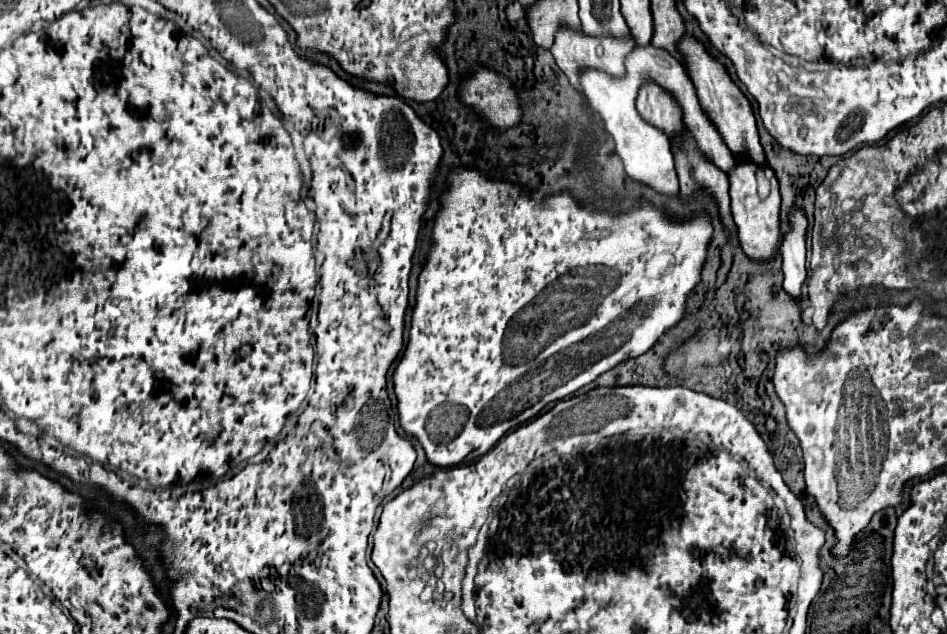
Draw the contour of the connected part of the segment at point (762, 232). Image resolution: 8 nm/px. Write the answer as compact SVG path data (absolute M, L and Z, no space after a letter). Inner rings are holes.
M737 159L733 165L733 173L727 173L729 177L729 195L731 195L731 215L737 225L739 241L743 251L751 259L771 259L775 249L779 247L781 233L779 233L779 205L781 205L781 195L779 195L779 181L769 165L751 165L747 159ZM757 169L765 171L765 177L769 179L769 193L767 197L761 197L759 191L759 181L757 181Z

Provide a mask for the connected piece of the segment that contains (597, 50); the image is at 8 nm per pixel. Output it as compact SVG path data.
M561 27L561 31L557 31L557 35L555 35L555 43L551 47L551 53L553 53L559 69L569 77L571 85L581 91L579 81L577 81L581 67L597 67L597 69L613 73L613 75L623 75L625 73L623 59L633 47L635 47L635 39L633 39L631 31L629 31L627 39L609 39L609 37L597 39L595 35L585 35L583 31L569 31L569 27Z

